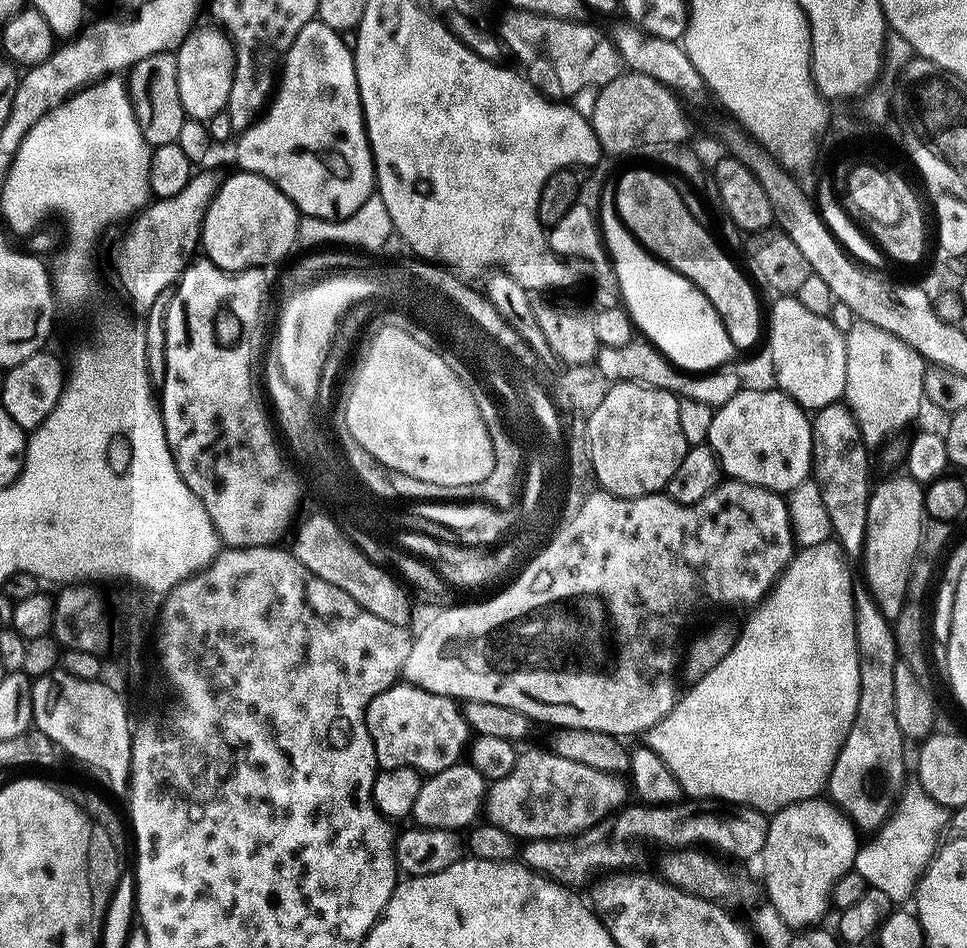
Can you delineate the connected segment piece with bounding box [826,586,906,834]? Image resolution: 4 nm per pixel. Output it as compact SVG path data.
M853 587L852 601L856 603L856 645L860 651L858 710L856 711L850 734L846 734L846 742L834 762L834 770L828 779L826 792L832 803L843 810L848 819L856 825L857 829L864 831L865 828L868 834L872 834L888 818L890 807L894 802L894 793L901 787L900 778L904 770L904 744L906 745L906 737L898 726L898 714L894 714L894 670L898 663L898 655L893 625L880 613L879 608L873 604L867 587Z

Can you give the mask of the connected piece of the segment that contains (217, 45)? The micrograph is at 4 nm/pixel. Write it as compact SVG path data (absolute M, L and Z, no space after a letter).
M196 26L174 52L178 66L178 94L182 94L184 114L190 120L207 122L214 114L225 111L230 98L230 86L234 82L236 50L232 38L220 26L201 28Z

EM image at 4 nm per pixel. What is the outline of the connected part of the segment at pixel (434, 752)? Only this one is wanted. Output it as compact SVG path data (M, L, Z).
M397 682L375 696L368 703L364 721L374 742L376 763L381 769L415 768L421 774L441 772L461 759L470 736L457 701L407 682Z

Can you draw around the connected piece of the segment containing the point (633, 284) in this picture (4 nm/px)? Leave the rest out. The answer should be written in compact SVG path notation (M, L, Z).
M608 186L600 192L600 212L598 208L598 227L604 246L608 250L608 259L612 261L615 287L620 289L620 300L623 307L628 309L632 323L637 329L644 331L643 339L672 361L677 368L687 370L692 374L703 374L718 368L725 367L732 355L737 355L738 349L734 342L730 342L730 334L726 334L726 326L722 326L722 318L710 306L706 294L698 290L682 274L678 274L673 268L656 259L652 253L636 241L635 236L620 220L616 212L616 189Z

